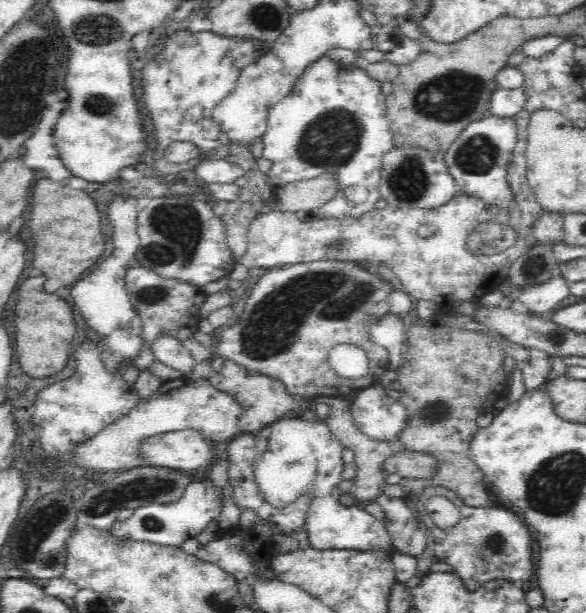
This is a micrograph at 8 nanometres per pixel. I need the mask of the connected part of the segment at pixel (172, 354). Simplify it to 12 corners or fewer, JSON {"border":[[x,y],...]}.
{"border":[[161,335],[151,343],[155,361],[183,379],[195,361],[180,338]]}

